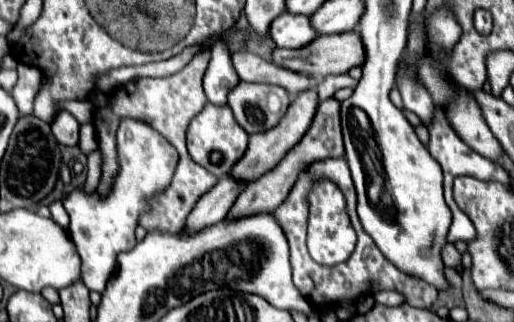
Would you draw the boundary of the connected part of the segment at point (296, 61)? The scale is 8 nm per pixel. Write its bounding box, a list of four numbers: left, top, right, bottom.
[274,31,364,77]

